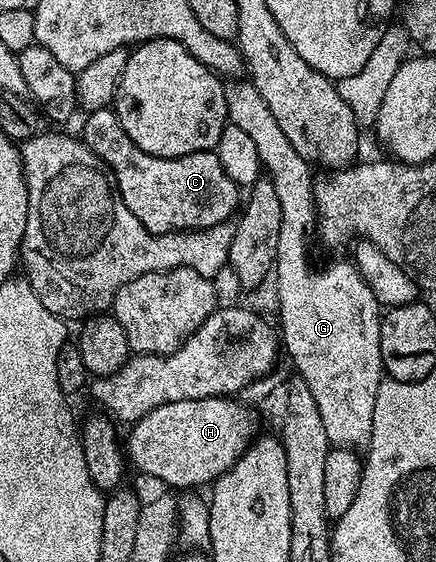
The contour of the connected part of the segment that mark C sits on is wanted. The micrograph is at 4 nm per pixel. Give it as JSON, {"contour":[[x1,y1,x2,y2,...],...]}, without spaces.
{"contour":[[114,109,93,110,86,117,81,141,106,164,121,200,125,200,125,208,149,232,174,234,177,230,204,230,228,221,230,214,236,213,241,202,240,187,225,176,225,168,221,168,221,160,214,152,202,150,180,158,153,156,129,140,129,132,121,128]]}

